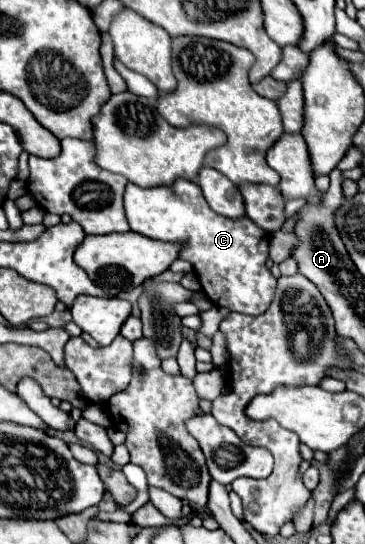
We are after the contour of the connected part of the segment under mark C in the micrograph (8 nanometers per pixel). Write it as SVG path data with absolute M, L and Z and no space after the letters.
M178 178L172 186L156 188L128 184L124 206L134 232L162 242L184 242L180 258L194 266L202 280L202 290L212 304L248 316L258 316L268 310L276 290L276 278L266 268L270 234L260 230L248 216L232 220L216 214L204 202L200 186L186 178Z

